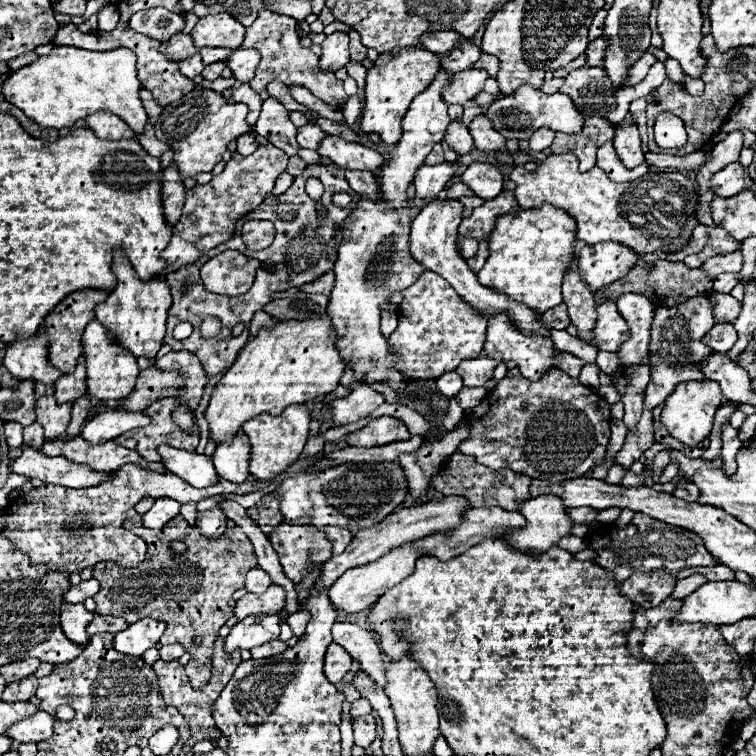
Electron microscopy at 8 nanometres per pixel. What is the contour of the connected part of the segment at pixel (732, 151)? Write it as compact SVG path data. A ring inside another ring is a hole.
M742 130L730 132L722 142L718 142L714 146L714 150L710 152L708 162L698 170L696 182L698 182L700 208L696 212L696 218L698 218L698 222L702 222L706 226L712 226L714 224L712 222L712 216L710 216L710 200L714 198L714 192L710 190L710 178L712 178L714 172L718 172L720 168L724 168L726 164L738 160L740 150L742 150L742 140L744 140Z

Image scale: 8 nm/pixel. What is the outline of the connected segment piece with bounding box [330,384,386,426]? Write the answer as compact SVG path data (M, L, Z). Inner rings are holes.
M360 384L346 398L338 398L338 400L330 402L332 412L334 412L332 414L332 426L358 422L358 420L366 418L368 414L372 414L384 402L386 400L380 392L376 392L374 388L370 388L366 384Z

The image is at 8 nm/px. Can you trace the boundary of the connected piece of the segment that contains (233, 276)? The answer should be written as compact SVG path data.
M226 250L212 258L212 262L204 264L202 280L204 286L218 294L244 294L252 282L254 274L260 268L258 262L250 262L248 256L244 256L238 250Z

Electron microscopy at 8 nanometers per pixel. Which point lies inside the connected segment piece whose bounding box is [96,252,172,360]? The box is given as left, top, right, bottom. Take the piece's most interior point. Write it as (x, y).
(134, 313)

